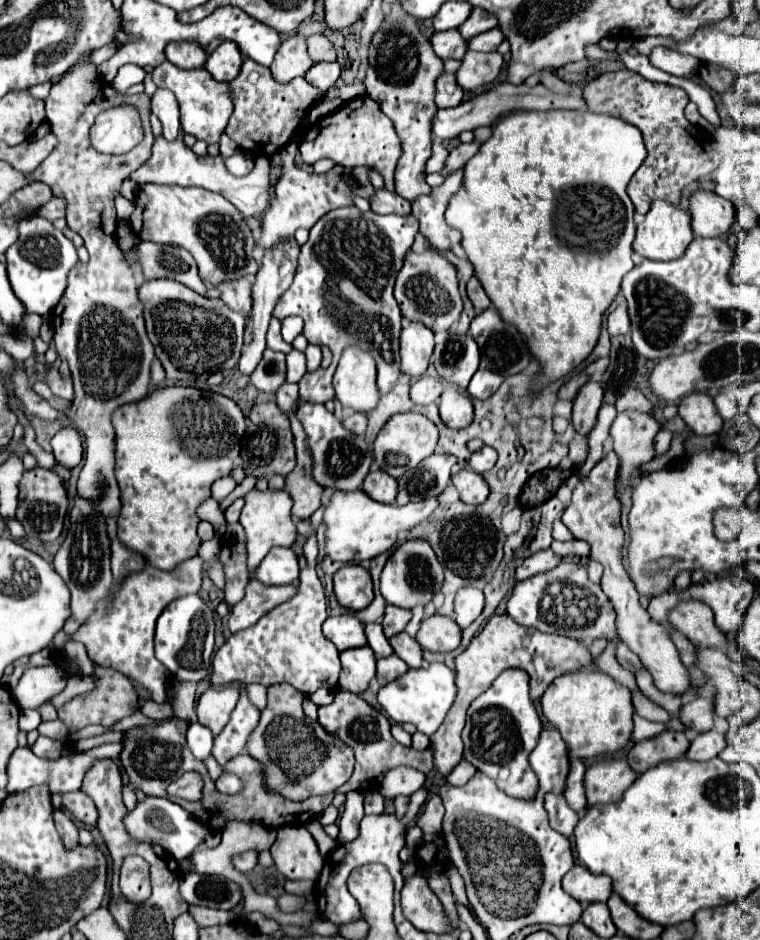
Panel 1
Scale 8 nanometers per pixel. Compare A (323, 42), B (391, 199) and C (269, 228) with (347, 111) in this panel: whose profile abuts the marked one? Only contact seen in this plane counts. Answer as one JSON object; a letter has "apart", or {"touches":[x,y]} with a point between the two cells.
{"A":"apart","B":{"touches":[388,189]},"C":{"touches":[299,143]}}

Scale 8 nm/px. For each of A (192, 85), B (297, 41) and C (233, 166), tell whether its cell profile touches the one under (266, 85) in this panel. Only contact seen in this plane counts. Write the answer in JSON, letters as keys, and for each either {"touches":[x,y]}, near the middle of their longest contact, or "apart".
{"A":{"touches":[233,106]},"B":{"touches":[282,82]},"C":{"touches":[247,153]}}

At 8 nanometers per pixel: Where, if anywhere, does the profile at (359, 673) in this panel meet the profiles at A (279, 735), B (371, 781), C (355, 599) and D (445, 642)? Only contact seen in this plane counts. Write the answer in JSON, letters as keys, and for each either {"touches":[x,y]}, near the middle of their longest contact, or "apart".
{"A":"apart","B":{"touches":[350,691]},"C":"apart","D":"apart"}

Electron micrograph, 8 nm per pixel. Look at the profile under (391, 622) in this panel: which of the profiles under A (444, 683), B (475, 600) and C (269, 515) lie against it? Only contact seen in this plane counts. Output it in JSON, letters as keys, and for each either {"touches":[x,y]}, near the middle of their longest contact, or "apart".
{"A":"apart","B":"apart","C":"apart"}

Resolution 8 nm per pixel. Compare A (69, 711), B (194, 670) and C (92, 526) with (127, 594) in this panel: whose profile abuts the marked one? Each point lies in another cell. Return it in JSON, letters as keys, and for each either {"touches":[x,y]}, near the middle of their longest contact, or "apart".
{"A":{"touches":[116,671]},"B":{"touches":[154,632]},"C":{"touches":[97,601]}}

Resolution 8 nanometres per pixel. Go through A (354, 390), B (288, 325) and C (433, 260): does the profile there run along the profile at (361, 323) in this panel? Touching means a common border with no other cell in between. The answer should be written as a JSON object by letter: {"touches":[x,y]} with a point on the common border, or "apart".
{"A":{"touches":[338,362]},"B":{"touches":[297,316]},"C":{"touches":[394,284]}}

